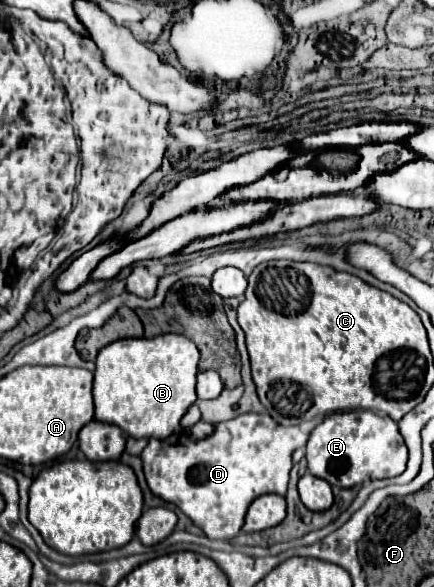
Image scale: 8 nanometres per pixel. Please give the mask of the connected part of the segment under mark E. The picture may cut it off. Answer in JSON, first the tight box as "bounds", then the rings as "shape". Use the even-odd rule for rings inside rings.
{"bounds":[306,410,408,488],"shape":[[[370,410],[330,414],[312,430],[306,444],[308,472],[326,480],[330,486],[340,488],[352,488],[366,480],[398,476],[406,470],[406,458],[408,450],[396,422]]]}

